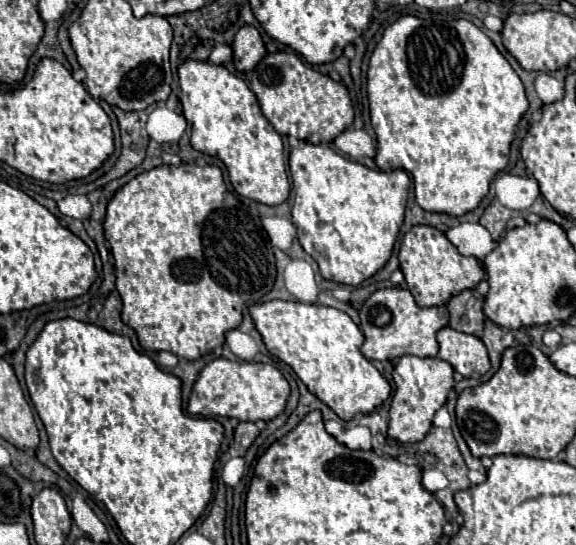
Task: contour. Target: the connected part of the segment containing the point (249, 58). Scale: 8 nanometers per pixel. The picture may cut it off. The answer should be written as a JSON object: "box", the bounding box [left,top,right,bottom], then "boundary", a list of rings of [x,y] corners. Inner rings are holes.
{"box":[233,26,267,72],"boundary":[[[243,26],[233,40],[233,64],[239,72],[255,68],[255,64],[267,54],[263,38],[255,26]]]}

